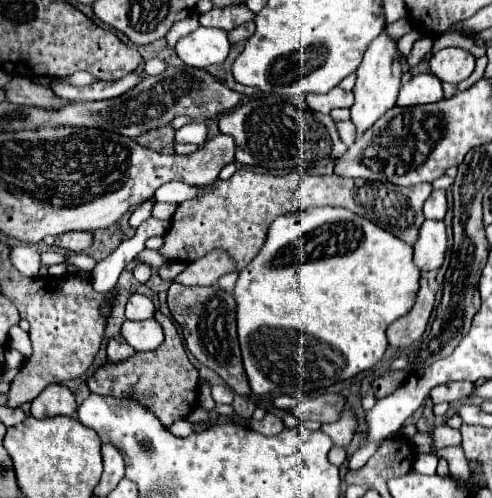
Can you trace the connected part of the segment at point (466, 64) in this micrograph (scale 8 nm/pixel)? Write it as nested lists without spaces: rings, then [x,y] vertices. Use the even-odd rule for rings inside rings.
[[[443,48],[433,54],[429,66],[441,82],[461,82],[473,72],[475,58],[461,48]]]

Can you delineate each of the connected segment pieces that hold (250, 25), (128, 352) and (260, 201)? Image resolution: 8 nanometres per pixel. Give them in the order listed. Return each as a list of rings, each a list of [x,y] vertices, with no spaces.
[[[251,20],[243,25],[238,26],[238,27],[234,28],[233,30],[231,30],[228,33],[229,41],[233,45],[242,40],[246,40],[254,34],[255,29],[256,29],[256,25],[255,25],[254,21]]]
[[[115,336],[113,340],[109,340],[109,362],[123,362],[133,354],[135,350],[121,336]]]
[[[247,168],[237,170],[229,180],[217,180],[209,184],[209,190],[193,200],[185,200],[177,206],[171,226],[165,232],[165,244],[159,248],[161,256],[169,262],[193,262],[213,248],[225,248],[243,270],[261,250],[267,240],[267,230],[281,214],[307,210],[313,206],[343,206],[355,214],[371,220],[379,228],[415,244],[419,228],[423,224],[423,202],[431,194],[431,184],[417,186],[393,186],[373,182],[365,178],[339,178],[339,176],[305,176],[299,172],[287,176],[255,174]]]

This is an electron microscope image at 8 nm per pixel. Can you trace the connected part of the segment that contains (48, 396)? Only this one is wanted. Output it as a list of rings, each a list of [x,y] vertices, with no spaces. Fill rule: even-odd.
[[[49,384],[33,402],[31,416],[47,418],[47,416],[71,416],[77,410],[73,392],[63,384]]]

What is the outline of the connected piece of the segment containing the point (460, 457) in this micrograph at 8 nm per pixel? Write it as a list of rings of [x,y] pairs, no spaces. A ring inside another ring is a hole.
[[[461,446],[443,448],[441,452],[435,452],[435,454],[447,458],[451,476],[457,476],[457,478],[461,478],[463,482],[469,482],[471,472],[469,472],[469,466],[467,466],[467,460],[465,460],[465,454],[463,454],[463,448],[461,448]]]

